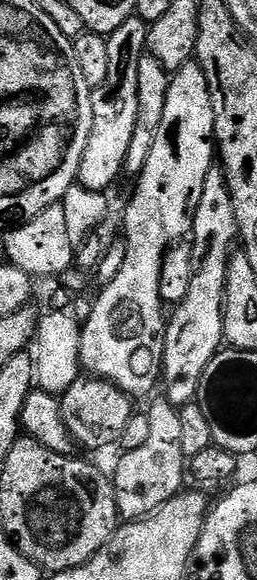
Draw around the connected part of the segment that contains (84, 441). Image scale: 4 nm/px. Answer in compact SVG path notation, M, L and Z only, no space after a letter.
M82 376L66 393L60 394L63 423L69 429L74 442L85 449L105 449L108 445L116 446L121 439L123 427L127 427L127 419L135 411L134 402L128 393L115 387L110 381L102 381L100 377Z

